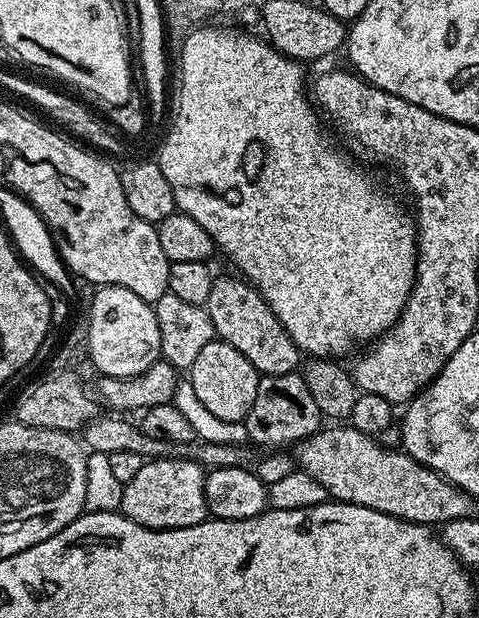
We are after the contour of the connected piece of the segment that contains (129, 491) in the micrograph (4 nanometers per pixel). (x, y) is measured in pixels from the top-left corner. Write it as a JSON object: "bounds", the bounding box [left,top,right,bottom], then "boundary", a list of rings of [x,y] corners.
{"bounds":[121,458,209,530],"boundary":[[[153,458],[144,461],[141,472],[123,487],[121,512],[151,530],[176,530],[207,521],[209,511],[204,467],[188,458]]]}

